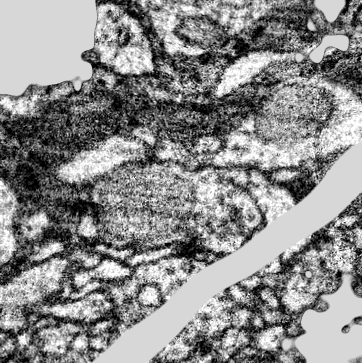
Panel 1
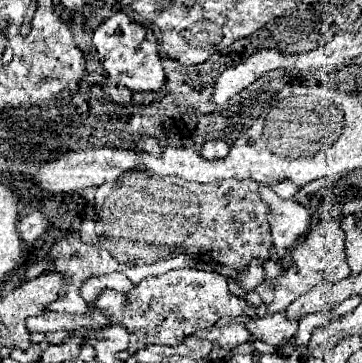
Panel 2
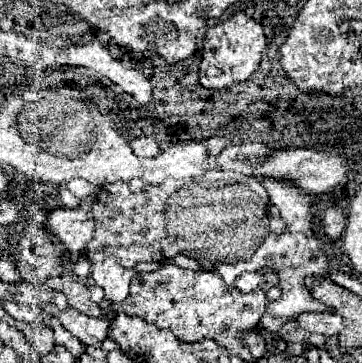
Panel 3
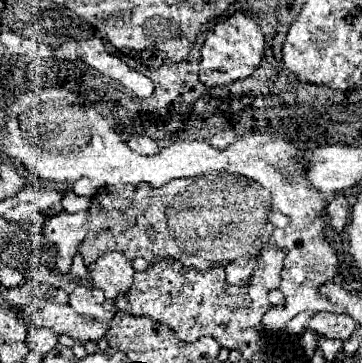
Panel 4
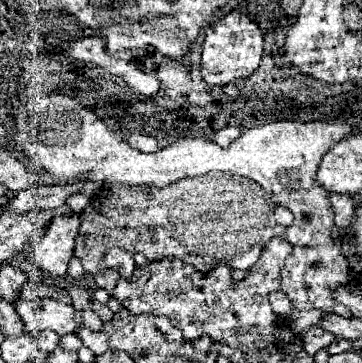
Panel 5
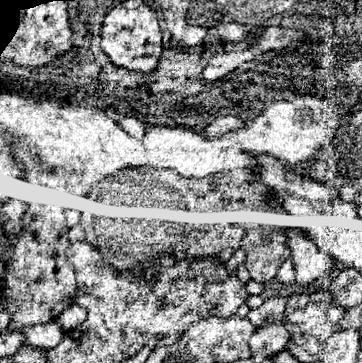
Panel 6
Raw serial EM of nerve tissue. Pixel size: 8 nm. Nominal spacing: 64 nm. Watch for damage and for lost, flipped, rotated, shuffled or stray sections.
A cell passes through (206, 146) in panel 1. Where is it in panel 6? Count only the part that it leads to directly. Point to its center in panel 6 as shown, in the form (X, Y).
(220, 126)

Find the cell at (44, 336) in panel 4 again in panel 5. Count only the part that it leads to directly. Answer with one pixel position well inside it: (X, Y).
(48, 340)

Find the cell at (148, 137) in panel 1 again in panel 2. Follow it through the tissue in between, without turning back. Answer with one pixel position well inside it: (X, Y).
(150, 146)

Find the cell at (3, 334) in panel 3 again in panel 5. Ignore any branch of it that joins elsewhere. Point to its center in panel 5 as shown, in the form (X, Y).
(3, 311)

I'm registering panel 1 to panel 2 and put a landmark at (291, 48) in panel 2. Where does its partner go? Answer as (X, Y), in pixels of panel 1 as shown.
(287, 41)

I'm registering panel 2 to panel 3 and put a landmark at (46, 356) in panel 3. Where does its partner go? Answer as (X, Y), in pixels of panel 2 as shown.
(315, 356)

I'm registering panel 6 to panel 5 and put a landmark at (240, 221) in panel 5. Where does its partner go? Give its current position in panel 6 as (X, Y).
(120, 226)

